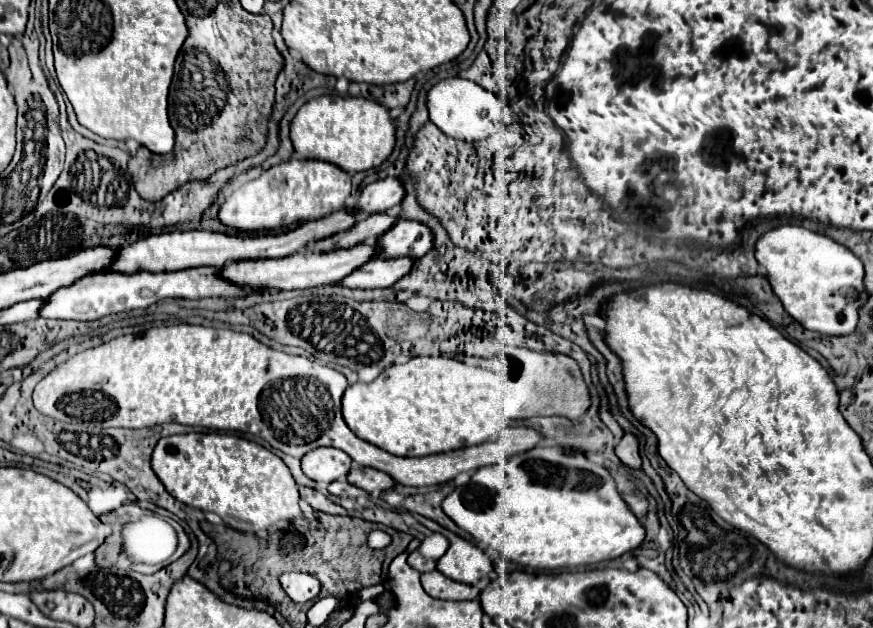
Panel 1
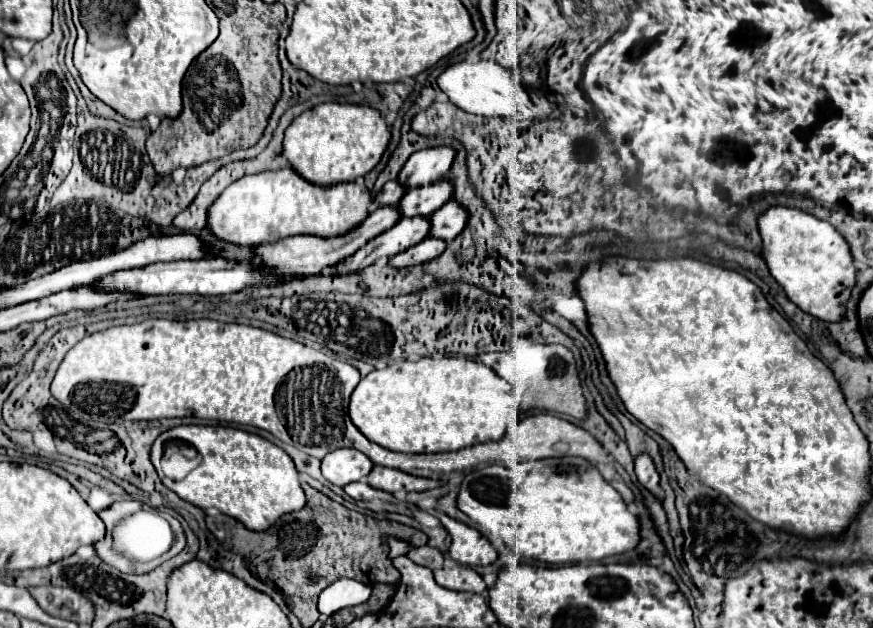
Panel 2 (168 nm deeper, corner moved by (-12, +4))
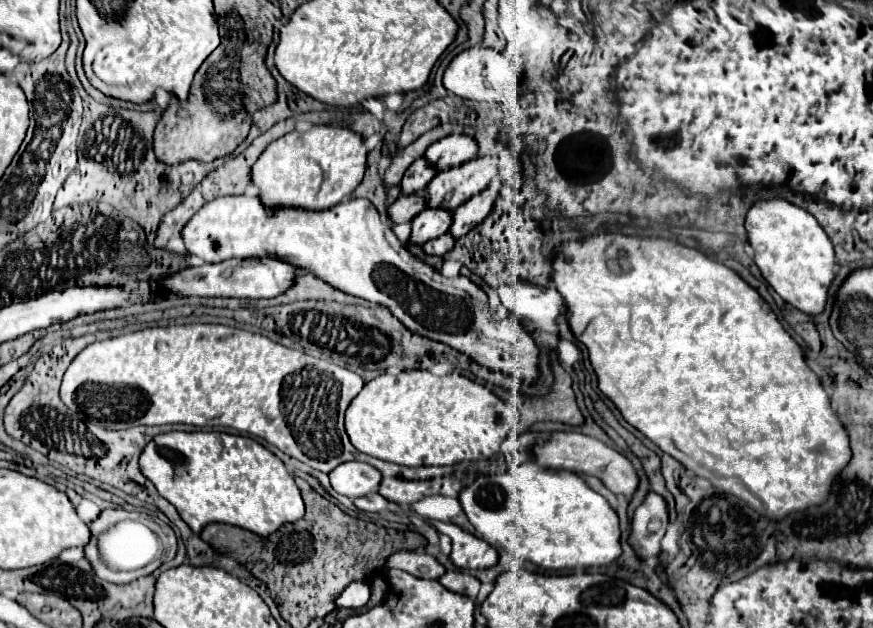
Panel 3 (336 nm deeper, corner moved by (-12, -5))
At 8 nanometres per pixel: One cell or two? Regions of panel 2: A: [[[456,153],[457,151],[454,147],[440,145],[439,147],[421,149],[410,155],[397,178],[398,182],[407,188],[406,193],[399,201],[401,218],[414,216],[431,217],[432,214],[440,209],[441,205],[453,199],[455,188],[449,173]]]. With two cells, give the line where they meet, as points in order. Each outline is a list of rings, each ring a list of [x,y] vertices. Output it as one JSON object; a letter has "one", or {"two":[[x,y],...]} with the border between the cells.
{"A":{"two":[[448,176],[443,176],[428,184],[407,189]]}}

